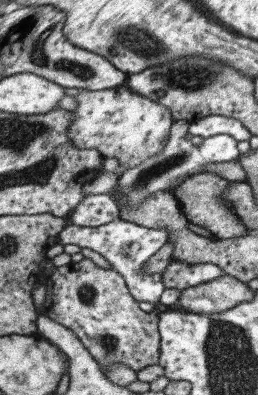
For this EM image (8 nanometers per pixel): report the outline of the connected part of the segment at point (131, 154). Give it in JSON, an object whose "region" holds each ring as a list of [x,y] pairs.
{"region":[[[128,87],[89,91],[82,89],[74,97],[77,105],[69,126],[68,139],[76,148],[95,148],[105,158],[116,158],[127,170],[156,156],[169,141],[173,118],[163,104],[131,92]]]}

